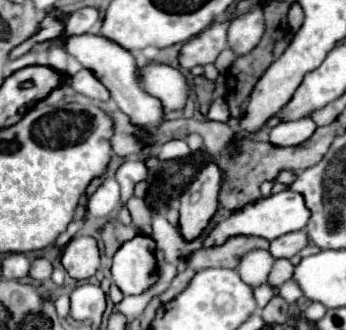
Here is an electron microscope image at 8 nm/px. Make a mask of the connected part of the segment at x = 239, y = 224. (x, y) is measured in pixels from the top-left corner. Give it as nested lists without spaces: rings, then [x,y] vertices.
[[[286,188],[286,190],[278,192],[278,194],[260,196],[258,200],[246,204],[244,208],[224,214],[224,218],[222,218],[222,220],[208,232],[208,236],[204,238],[202,248],[222,246],[224,242],[228,242],[228,240],[234,238],[234,236],[260,236],[260,238],[272,240],[272,238],[284,236],[284,234],[288,234],[288,232],[302,230],[306,224],[308,224],[308,208],[304,206],[304,198],[302,198],[298,192]]]

